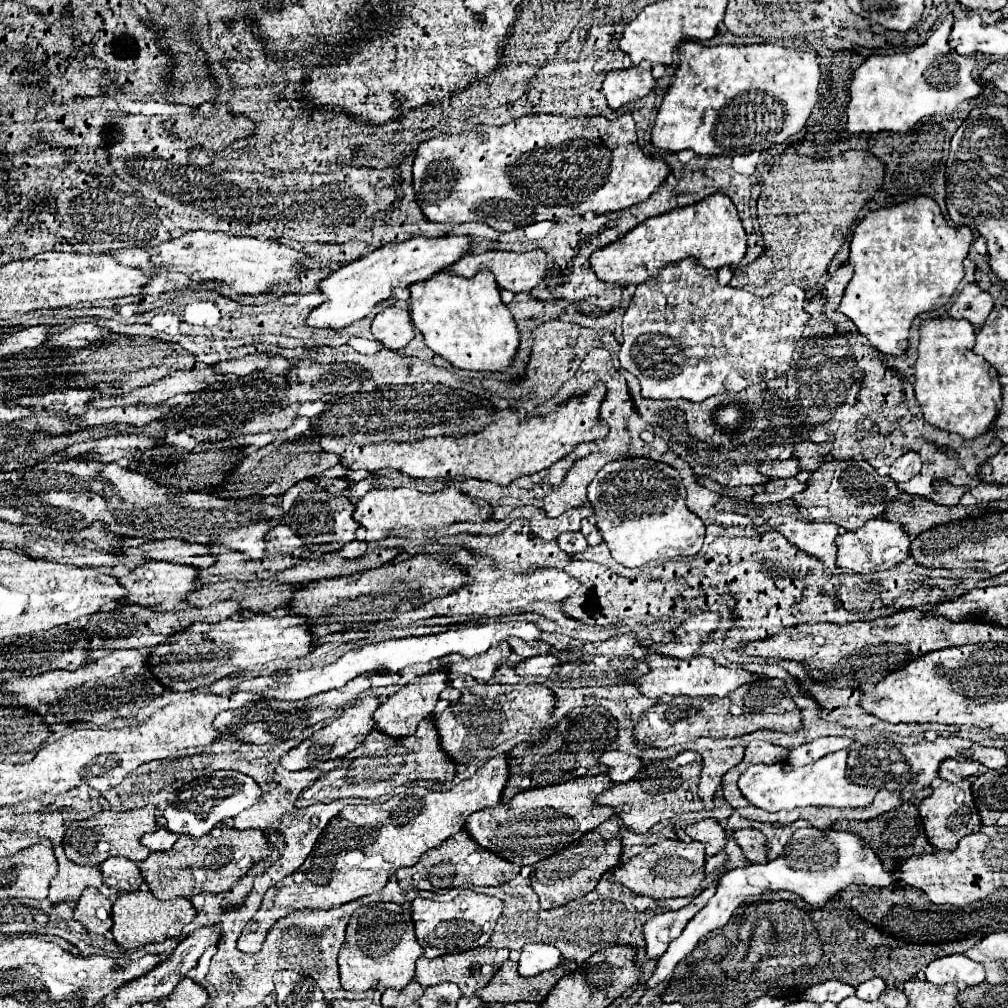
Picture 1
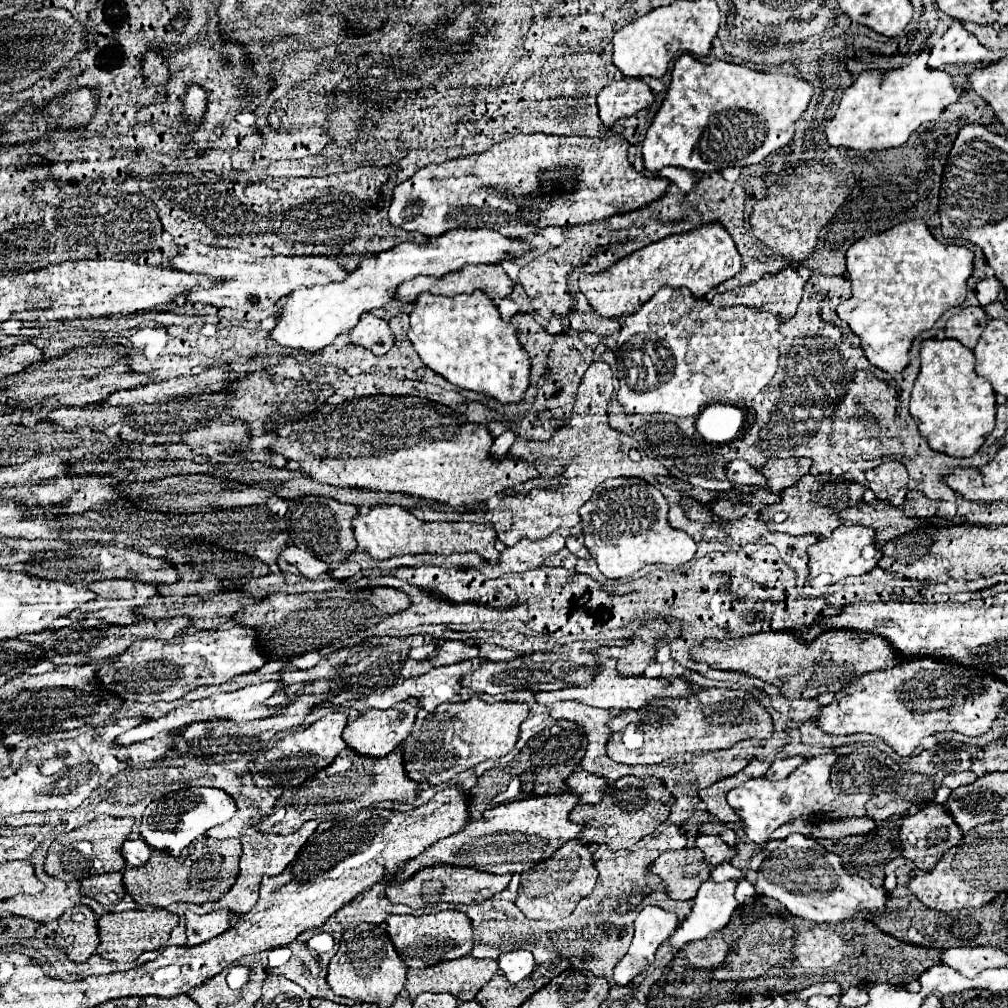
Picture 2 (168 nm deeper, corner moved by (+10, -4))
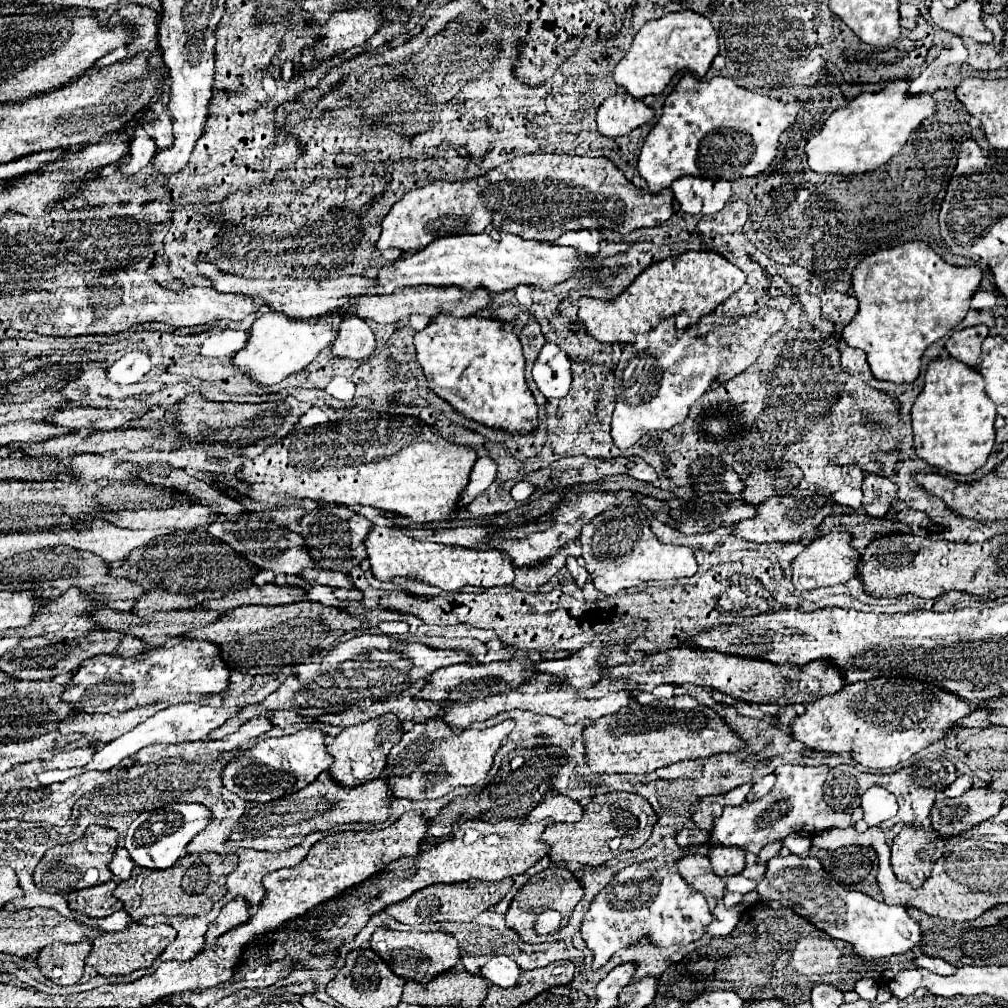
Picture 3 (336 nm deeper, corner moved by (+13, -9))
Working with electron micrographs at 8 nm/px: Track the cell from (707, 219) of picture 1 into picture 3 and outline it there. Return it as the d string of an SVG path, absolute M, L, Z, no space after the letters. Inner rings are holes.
M683 252L645 268L617 298L605 302L601 298L579 298L579 320L587 332L605 344L633 342L635 334L649 332L659 324L659 318L679 314L677 328L687 328L699 322L701 316L713 312L745 282L745 274L719 252Z

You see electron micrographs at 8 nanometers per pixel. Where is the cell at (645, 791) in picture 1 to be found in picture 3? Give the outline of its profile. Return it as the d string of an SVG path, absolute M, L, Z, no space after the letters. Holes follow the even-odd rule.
M609 792L595 796L579 822L551 824L543 832L543 842L551 844L549 856L553 862L581 862L585 866L599 866L623 852L639 848L651 836L657 820L659 816L643 796L631 792Z

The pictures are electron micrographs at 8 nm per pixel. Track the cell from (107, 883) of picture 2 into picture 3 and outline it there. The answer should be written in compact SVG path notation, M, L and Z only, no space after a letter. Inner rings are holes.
M105 882L99 886L91 886L85 890L73 890L67 900L69 900L69 908L91 916L91 918L105 918L117 910L123 908L123 904L113 896L117 882Z

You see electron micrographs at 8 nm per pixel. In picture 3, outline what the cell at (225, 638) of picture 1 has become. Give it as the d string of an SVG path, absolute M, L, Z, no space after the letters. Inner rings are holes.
M187 640L171 648L155 648L139 656L95 656L73 674L63 700L75 704L79 712L125 712L157 702L161 696L191 692L219 694L229 686L231 670L221 658L221 648L207 640Z

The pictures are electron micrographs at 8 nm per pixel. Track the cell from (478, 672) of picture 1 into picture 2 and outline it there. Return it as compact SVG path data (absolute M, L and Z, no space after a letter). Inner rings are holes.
M472 659L472 661L462 661L458 665L448 665L448 667L438 667L438 669L430 669L426 675L420 675L420 677L412 677L412 679L406 679L402 685L394 685L386 691L380 691L380 693L372 693L370 697L364 697L364 699L352 699L352 701L346 701L346 703L338 703L336 707L352 707L360 713L368 711L368 709L386 709L398 701L406 701L406 699L416 699L418 705L422 709L426 709L428 713L432 713L440 703L446 703L446 701L460 701L460 677L464 677L468 671L474 671L474 667L478 669L482 661L480 659Z

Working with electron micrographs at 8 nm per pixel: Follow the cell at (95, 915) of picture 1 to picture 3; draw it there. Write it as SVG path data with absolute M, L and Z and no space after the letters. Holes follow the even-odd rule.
M83 938L77 944L65 944L55 942L43 950L39 950L37 964L43 970L43 974L53 982L61 986L77 984L83 976L85 956L91 950L91 940Z

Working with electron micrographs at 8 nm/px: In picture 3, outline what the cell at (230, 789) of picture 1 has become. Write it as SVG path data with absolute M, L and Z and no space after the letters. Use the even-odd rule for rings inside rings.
M197 802L167 804L159 810L141 812L129 826L129 832L125 836L125 848L129 850L129 856L135 860L137 866L165 870L171 868L185 854L187 844L203 828L207 828L209 822L211 822L211 810Z

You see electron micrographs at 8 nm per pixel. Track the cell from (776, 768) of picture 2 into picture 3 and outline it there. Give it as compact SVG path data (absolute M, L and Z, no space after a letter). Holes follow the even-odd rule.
M767 774L763 780L759 780L753 788L751 788L751 792L747 794L747 800L757 800L757 798L761 798L761 796L765 796L771 788L773 788L773 784L775 784L775 774Z

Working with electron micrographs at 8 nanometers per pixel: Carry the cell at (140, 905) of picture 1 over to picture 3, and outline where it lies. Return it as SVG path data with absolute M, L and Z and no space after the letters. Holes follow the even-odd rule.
M131 922L121 932L103 932L99 938L95 938L91 954L87 956L85 964L91 966L101 976L111 976L111 974L125 976L139 968L151 968L153 960L167 948L167 944L171 940L175 940L175 936L177 936L177 932L171 924L143 926L139 922Z

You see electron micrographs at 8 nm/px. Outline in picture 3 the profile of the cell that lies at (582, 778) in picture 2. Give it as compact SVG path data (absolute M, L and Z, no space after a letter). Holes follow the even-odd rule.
M549 794L535 810L527 816L531 822L551 818L551 822L577 822L583 818L583 806L563 794Z

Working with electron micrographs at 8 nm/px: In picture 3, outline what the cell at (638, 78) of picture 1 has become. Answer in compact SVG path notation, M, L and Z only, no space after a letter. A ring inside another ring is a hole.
M613 94L597 110L597 128L603 136L625 136L637 126L647 124L653 118L653 110L643 100L635 100L631 94Z

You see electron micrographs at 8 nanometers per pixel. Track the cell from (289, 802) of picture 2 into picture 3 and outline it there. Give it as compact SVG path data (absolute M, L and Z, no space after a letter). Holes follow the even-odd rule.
M323 772L311 786L305 786L299 792L279 798L269 804L253 804L239 822L239 828L231 834L235 846L253 848L253 850L271 850L281 852L299 844L307 834L317 830L331 830L343 822L369 822L379 824L391 814L391 796L387 780L375 778L355 788L337 784L329 772Z

